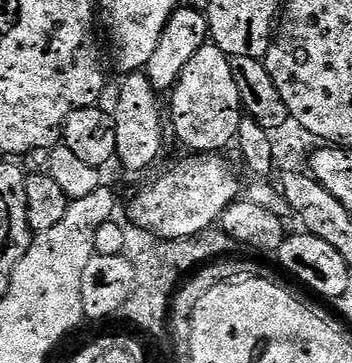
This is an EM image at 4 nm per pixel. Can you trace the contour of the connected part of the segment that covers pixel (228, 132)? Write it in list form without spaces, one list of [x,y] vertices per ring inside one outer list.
[[[210,41],[203,45],[203,49],[199,49],[199,53],[195,53],[195,57],[191,57],[191,61],[187,61],[187,65],[183,69],[183,73],[179,77],[179,81],[173,86],[171,98],[173,104],[168,104],[167,111],[173,114],[173,127],[171,123],[171,131],[177,134],[177,139],[185,147],[190,147],[193,153],[221,153],[224,147],[234,142],[237,138],[237,130],[243,116],[241,110],[241,102],[239,101],[239,89],[235,86],[235,77],[231,77],[231,65],[229,64],[230,56],[223,53],[223,49],[219,49],[217,44]]]

